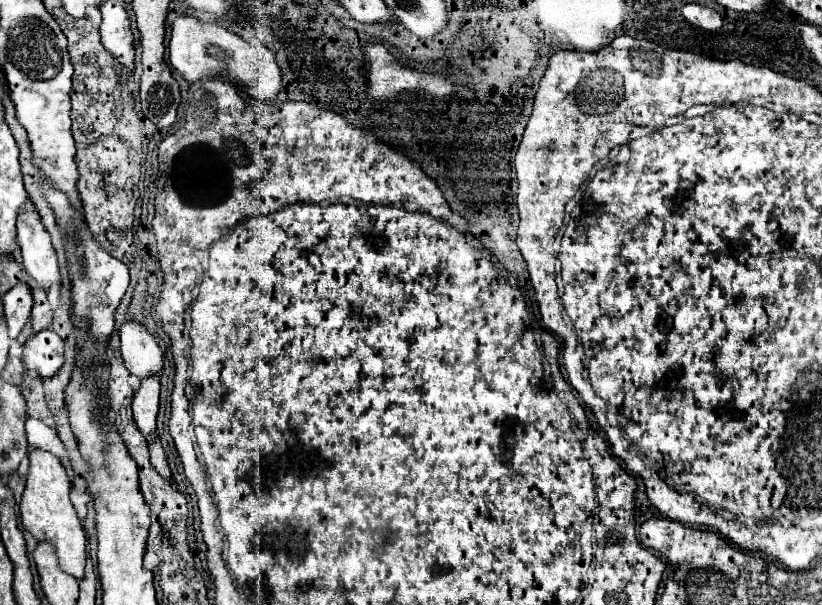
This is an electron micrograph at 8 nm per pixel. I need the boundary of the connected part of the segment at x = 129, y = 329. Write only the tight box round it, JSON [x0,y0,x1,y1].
[120,319,164,381]

